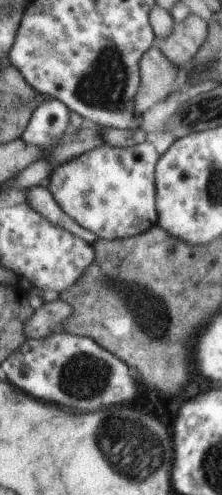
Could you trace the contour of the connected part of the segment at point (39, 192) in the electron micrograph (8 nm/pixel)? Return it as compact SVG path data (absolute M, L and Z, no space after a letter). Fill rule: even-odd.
M40 185L29 187L27 189L27 202L32 206L32 209L41 213L42 217L45 217L50 223L67 229L70 233L84 239L84 241L94 245L95 241L99 239L94 232L88 231L73 217L70 217L70 214L67 214L61 208L61 205L58 205L57 198L47 187Z

